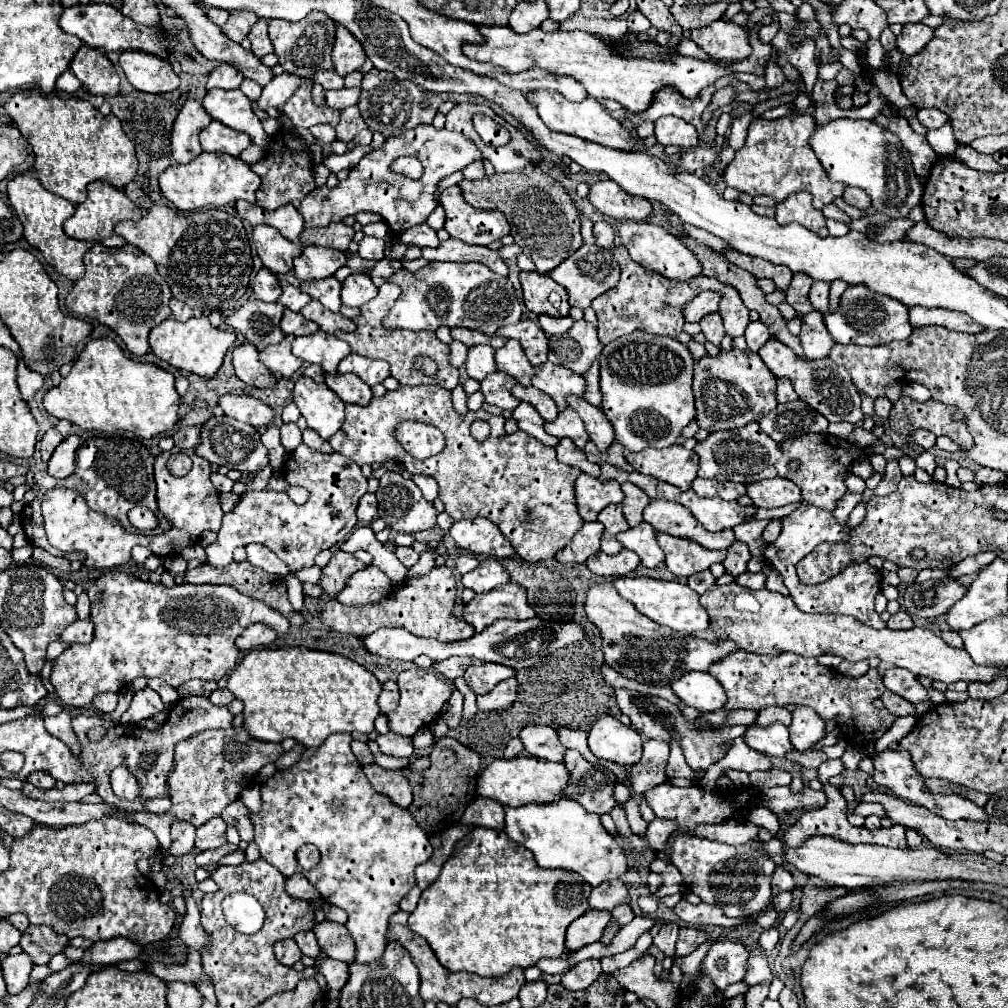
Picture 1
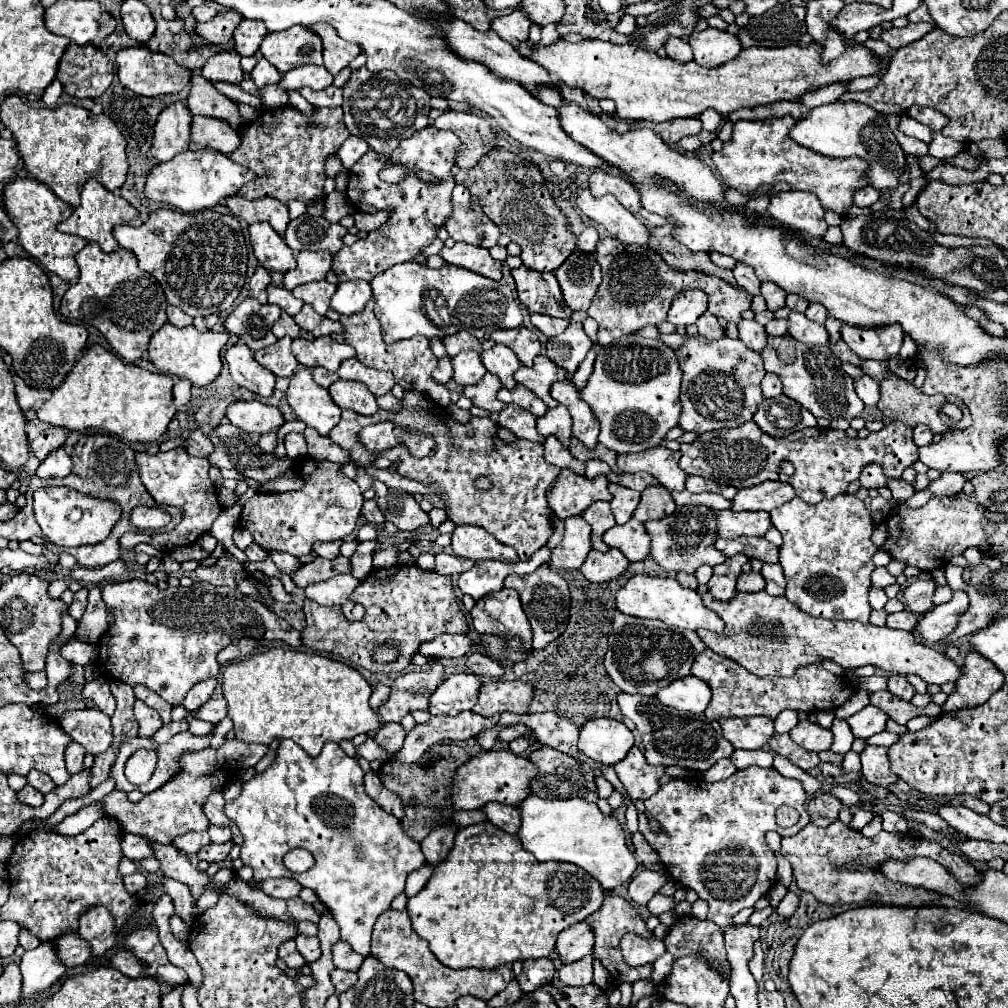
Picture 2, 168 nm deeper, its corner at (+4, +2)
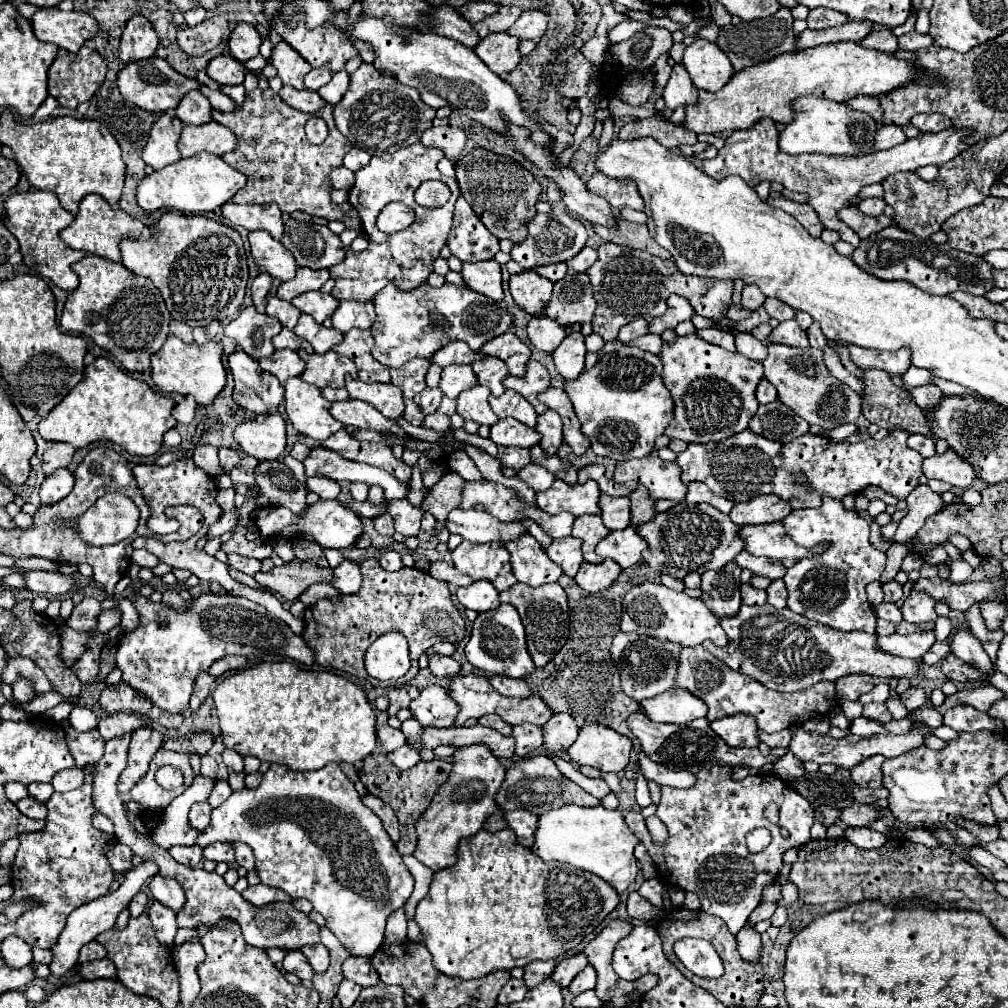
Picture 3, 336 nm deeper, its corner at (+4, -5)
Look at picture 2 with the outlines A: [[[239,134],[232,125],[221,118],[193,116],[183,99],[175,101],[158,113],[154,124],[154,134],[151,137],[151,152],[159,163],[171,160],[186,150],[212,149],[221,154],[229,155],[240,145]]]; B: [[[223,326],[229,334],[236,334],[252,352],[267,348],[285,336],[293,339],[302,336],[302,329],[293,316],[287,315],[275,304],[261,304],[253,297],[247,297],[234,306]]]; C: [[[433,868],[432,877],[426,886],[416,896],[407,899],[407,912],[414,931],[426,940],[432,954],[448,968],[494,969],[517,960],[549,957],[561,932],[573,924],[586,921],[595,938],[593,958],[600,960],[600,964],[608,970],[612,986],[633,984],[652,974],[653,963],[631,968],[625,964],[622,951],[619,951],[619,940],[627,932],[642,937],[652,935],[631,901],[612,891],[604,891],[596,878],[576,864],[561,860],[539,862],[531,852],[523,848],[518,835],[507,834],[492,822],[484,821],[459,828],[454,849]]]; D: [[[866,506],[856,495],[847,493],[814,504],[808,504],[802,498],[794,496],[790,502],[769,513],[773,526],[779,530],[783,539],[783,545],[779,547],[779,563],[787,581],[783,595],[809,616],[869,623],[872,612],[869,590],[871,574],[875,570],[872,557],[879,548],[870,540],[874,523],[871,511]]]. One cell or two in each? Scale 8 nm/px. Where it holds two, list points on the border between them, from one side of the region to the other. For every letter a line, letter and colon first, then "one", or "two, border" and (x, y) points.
A: two, border (193, 116), (189, 124), (189, 148)
B: two, border (282, 310), (272, 327), (272, 333), (276, 339)
C: two, border (605, 891), (600, 907), (589, 915), (586, 920)
D: one

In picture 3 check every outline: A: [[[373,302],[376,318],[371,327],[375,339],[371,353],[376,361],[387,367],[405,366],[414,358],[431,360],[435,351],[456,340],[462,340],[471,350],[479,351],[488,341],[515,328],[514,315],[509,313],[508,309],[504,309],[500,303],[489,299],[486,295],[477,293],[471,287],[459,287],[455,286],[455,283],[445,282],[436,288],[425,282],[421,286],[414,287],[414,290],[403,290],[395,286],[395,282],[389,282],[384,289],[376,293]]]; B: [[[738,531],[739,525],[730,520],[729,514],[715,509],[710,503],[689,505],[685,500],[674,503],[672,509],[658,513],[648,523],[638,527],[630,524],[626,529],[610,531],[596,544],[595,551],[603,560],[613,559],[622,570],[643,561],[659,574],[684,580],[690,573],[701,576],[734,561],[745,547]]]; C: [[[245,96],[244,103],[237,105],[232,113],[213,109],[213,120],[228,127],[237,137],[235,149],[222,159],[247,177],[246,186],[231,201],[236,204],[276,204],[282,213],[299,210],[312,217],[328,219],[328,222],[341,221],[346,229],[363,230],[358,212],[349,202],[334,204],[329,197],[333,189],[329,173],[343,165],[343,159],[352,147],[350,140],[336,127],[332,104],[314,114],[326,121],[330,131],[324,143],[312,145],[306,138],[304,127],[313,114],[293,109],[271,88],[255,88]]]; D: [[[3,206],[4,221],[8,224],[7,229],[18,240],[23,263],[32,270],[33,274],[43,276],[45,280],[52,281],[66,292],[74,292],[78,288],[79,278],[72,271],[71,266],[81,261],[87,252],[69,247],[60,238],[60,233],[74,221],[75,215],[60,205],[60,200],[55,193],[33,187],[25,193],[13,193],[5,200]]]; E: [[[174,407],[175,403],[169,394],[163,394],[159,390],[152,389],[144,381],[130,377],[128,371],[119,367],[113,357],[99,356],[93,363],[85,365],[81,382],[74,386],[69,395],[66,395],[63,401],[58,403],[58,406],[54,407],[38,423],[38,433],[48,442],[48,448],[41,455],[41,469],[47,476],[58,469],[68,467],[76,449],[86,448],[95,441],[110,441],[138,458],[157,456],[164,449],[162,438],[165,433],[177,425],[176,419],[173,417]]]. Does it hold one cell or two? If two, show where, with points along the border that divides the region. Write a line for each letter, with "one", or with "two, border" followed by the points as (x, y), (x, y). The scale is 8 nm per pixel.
A: one
B: two, border (635, 527), (635, 530), (647, 544), (642, 552), (642, 560)
C: one
D: one
E: two, border (48, 443), (50, 441), (64, 441), (76, 448)

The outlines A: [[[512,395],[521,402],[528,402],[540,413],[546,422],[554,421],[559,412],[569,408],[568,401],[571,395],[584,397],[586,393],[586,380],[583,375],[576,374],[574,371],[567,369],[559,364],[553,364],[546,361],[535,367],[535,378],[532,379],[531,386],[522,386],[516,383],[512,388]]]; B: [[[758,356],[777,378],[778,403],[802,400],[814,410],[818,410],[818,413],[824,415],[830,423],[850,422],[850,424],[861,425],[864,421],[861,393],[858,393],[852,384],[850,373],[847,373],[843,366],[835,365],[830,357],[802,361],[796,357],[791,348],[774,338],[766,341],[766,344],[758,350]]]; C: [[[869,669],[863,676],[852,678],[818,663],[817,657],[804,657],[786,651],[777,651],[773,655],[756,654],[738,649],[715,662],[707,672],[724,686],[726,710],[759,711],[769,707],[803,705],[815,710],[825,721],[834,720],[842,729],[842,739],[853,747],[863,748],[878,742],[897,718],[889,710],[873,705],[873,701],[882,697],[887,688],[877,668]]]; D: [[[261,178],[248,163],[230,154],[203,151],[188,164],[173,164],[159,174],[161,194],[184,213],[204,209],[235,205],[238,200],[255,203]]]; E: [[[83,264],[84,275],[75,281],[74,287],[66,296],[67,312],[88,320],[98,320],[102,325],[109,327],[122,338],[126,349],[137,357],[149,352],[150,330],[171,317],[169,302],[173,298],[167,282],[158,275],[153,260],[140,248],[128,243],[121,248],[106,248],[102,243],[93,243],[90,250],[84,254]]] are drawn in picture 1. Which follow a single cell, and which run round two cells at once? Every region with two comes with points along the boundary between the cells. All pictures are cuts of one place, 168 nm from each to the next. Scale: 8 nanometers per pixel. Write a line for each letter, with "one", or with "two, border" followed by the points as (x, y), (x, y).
A: two, border (531, 385), (533, 384), (545, 392), (553, 400), (559, 411)
B: two, border (777, 378), (786, 377), (799, 399)
C: one
D: one
E: one

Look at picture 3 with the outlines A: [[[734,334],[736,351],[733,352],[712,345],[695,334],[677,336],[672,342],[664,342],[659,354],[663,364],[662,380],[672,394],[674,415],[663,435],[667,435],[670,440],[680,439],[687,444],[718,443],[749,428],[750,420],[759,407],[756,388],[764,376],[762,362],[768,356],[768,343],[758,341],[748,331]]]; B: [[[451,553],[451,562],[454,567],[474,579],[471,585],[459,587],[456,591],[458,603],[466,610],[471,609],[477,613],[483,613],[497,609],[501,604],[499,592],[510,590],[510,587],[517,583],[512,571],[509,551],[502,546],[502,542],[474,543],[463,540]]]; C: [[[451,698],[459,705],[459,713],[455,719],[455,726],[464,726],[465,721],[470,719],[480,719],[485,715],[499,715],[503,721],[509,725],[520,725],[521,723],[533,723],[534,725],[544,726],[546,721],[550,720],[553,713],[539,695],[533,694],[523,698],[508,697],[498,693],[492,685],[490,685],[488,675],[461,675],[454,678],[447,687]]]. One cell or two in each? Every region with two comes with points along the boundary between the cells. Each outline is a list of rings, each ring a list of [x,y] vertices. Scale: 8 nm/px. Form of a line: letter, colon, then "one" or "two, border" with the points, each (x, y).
A: two, border (736, 351), (738, 350), (746, 357), (761, 362)
B: two, border (474, 581), (479, 578), (486, 578), (499, 591)
C: one

